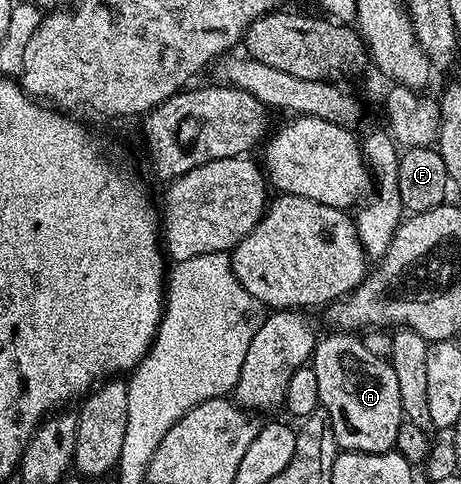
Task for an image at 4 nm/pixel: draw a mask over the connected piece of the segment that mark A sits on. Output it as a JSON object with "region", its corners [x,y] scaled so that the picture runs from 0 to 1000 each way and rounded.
{"region":[[[720,684],[714,696],[696,694],[685,707],[685,723],[679,725],[672,740],[672,758],[681,775],[690,775],[690,816],[694,818],[694,843],[711,847],[711,886],[720,897],[720,909],[740,930],[777,932],[779,936],[837,936],[859,926],[863,907],[863,882],[881,868],[872,849],[872,814],[863,808],[863,783],[855,775],[855,758],[848,746],[809,733],[794,725],[787,702],[779,694],[766,692],[755,684]]]}

